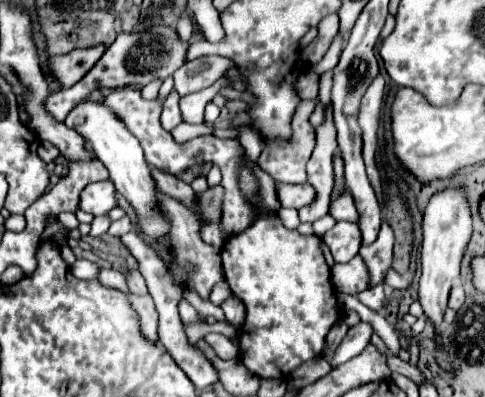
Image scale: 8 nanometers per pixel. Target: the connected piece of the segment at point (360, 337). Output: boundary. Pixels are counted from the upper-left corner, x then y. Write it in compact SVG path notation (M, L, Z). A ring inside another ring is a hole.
M360 322L358 326L350 328L348 334L346 334L346 338L342 340L342 344L338 346L338 350L334 354L332 366L340 366L340 364L352 360L354 356L358 356L366 348L366 344L370 342L372 332L374 332L374 328L368 322Z

